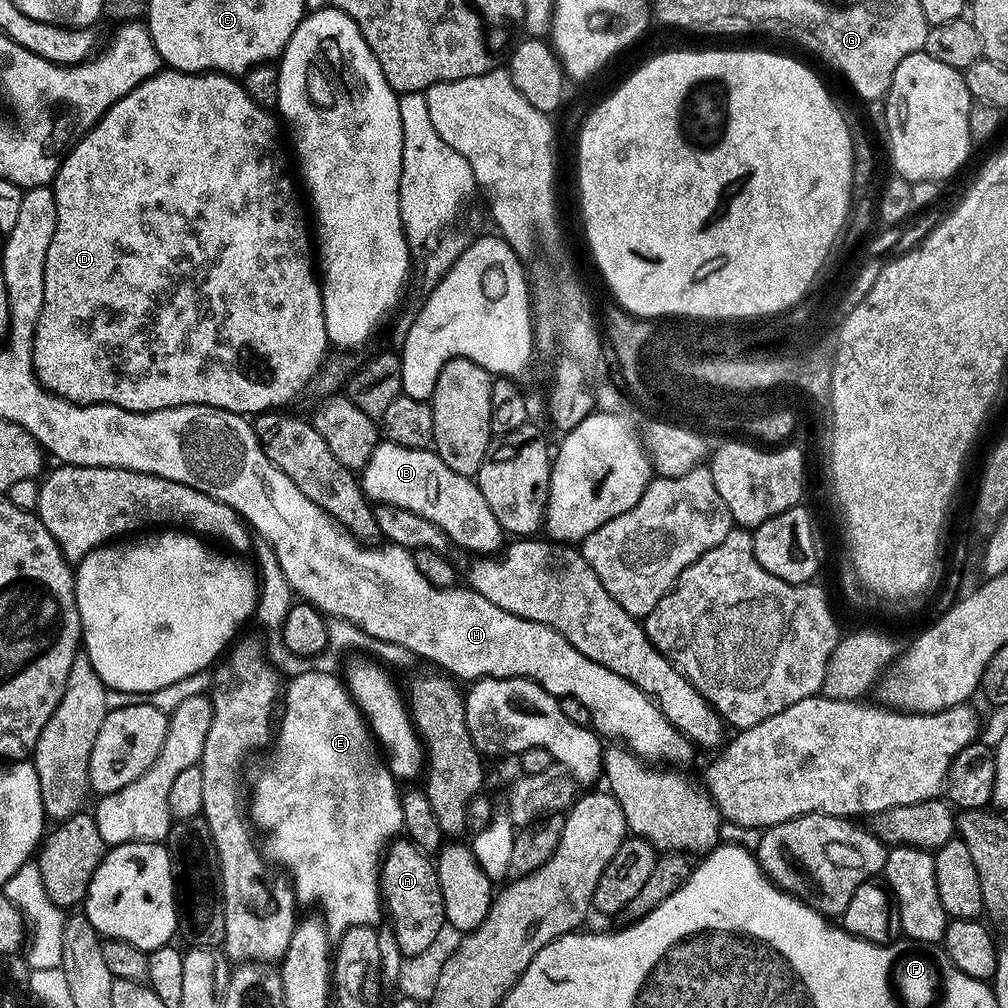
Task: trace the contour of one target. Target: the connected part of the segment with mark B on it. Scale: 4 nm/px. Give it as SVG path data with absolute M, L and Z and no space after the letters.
M381 442L362 470L362 487L369 501L393 504L395 508L416 512L441 528L453 545L476 552L472 554L496 554L501 551L500 523L498 518L494 518L490 506L486 506L486 498L482 498L482 490L478 490L475 479L454 474L454 470L450 470L450 466L446 466L435 451Z

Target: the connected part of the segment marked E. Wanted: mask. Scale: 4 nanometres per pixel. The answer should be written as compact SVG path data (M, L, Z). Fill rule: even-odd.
M304 672L289 684L287 681L282 710L283 706L268 769L252 788L250 820L264 831L263 855L292 875L295 899L301 905L320 904L324 927L339 938L350 927L375 925L381 919L380 866L386 845L399 837L404 827L401 793L396 792L398 781L382 759L352 693L341 681L339 684L328 672Z

